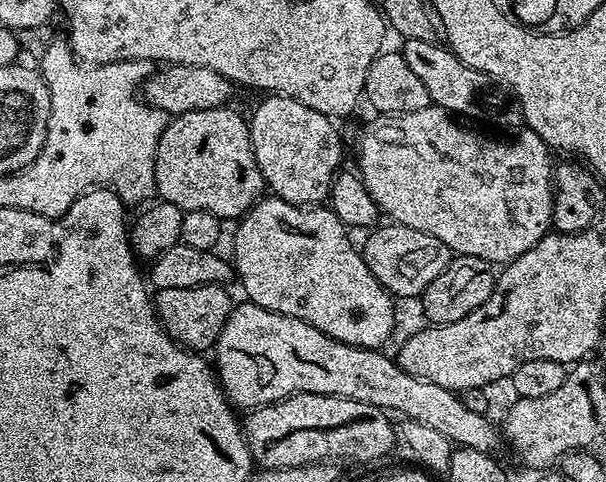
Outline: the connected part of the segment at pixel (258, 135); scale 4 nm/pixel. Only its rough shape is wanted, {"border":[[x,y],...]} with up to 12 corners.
{"border":[[270,93],[251,115],[263,184],[297,207],[330,197],[331,116]]}

